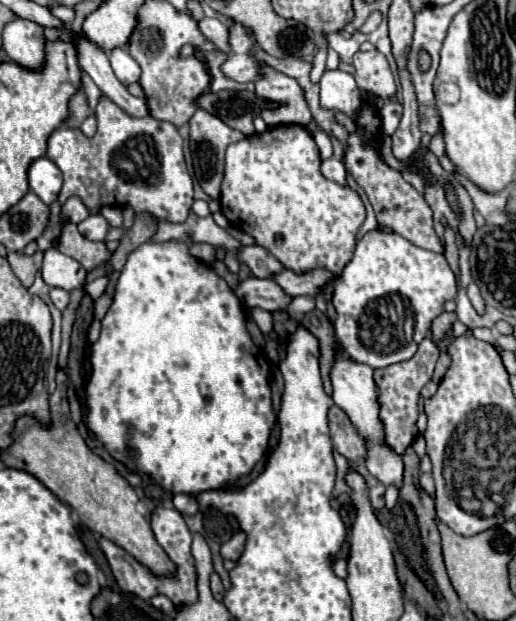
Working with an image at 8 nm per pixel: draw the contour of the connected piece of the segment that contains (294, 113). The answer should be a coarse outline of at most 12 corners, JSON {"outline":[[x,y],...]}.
{"outline":[[283,75],[263,77],[255,95],[269,127],[309,125],[305,91]]}

